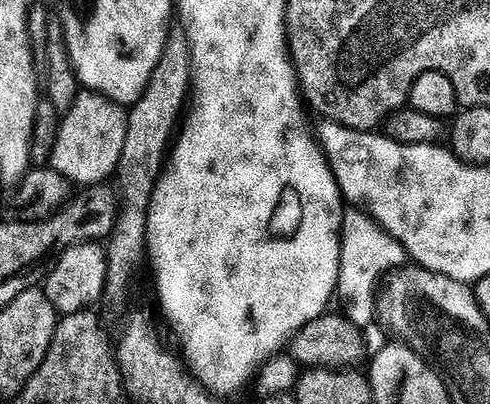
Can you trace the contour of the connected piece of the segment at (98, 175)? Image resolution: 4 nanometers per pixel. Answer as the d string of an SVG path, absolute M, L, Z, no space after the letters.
M80 90L72 107L62 116L63 124L55 135L50 166L72 184L110 180L116 174L125 147L127 116L128 112L120 104L104 95Z

